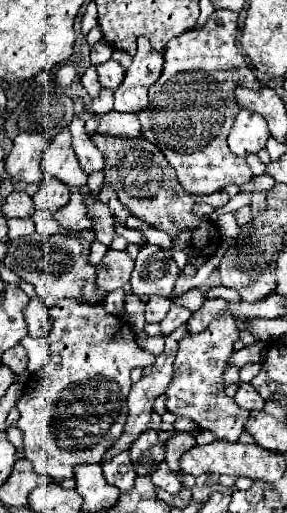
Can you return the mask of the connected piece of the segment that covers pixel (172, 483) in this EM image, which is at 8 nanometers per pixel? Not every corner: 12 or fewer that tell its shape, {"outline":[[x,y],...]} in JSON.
{"outline":[[165,461],[151,475],[155,487],[167,493],[183,489],[179,477]]}

